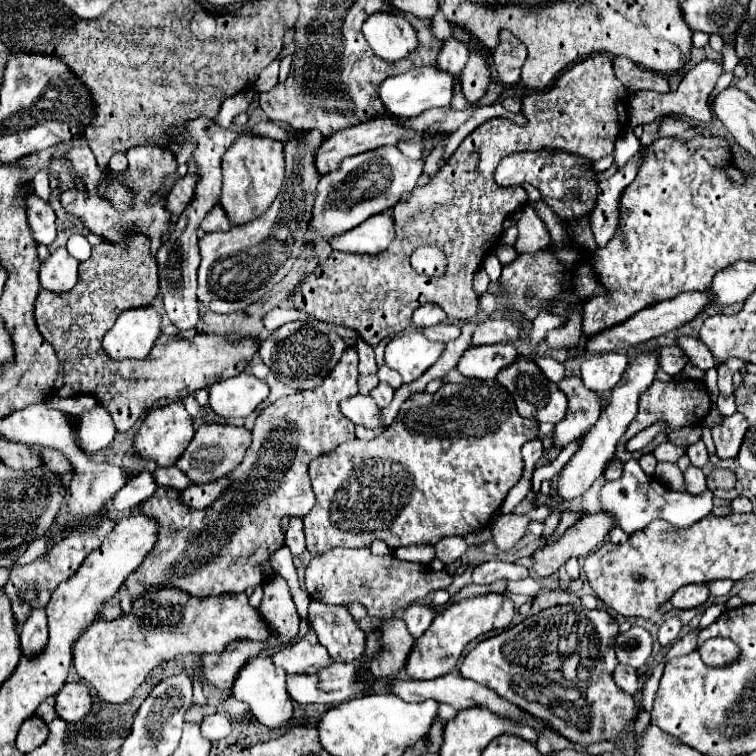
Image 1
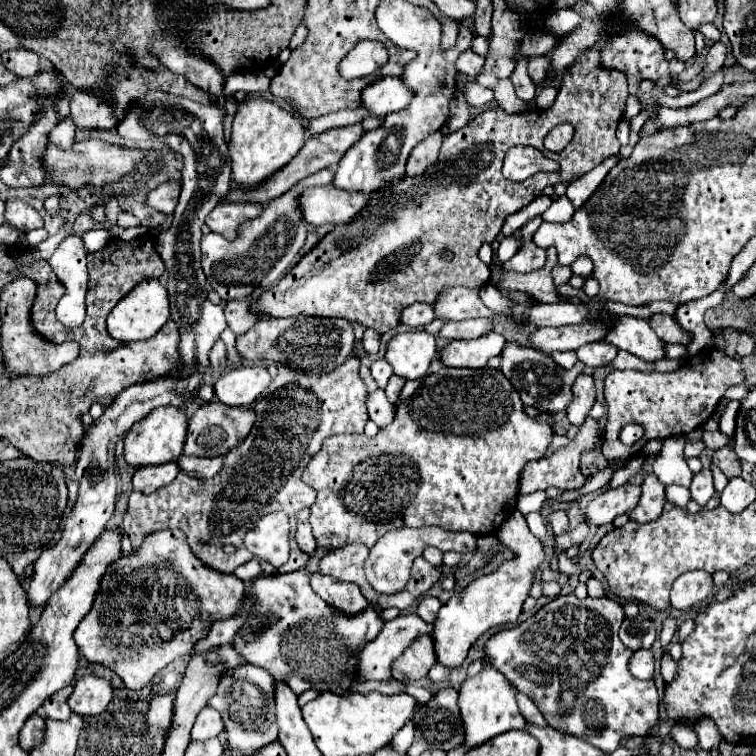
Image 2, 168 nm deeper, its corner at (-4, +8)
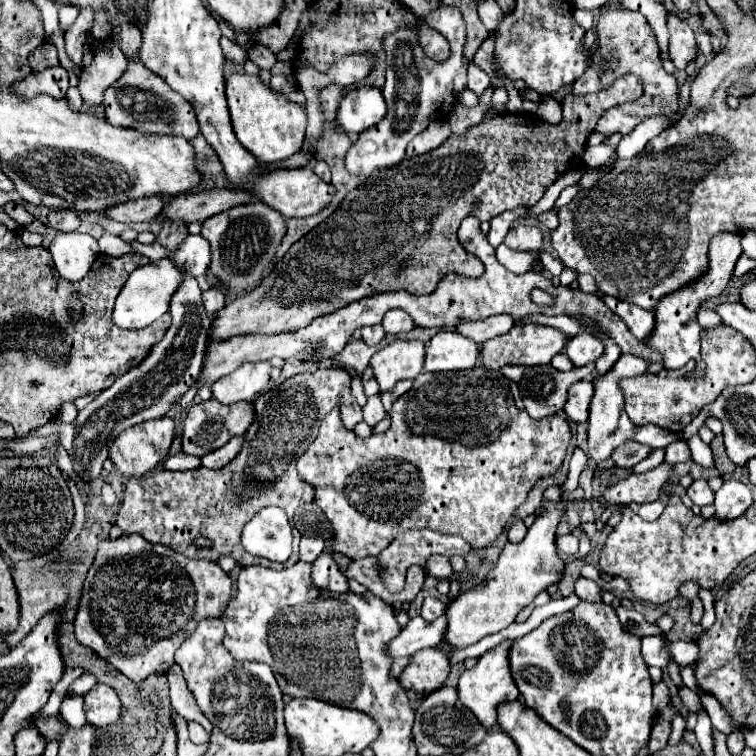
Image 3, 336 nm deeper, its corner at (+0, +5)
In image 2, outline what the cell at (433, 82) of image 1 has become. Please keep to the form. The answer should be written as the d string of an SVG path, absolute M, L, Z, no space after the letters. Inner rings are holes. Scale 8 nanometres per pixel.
M385 75L377 77L375 83L365 87L363 105L375 117L385 117L389 113L405 109L413 97L415 97L413 87L409 87L401 77Z

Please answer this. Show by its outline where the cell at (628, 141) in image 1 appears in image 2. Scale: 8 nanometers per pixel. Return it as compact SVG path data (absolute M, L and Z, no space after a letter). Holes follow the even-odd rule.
M617 153L617 155L611 155L609 159L605 159L605 163L597 165L597 167L591 169L589 173L585 173L585 175L581 175L579 179L575 179L575 181L569 183L569 187L567 187L567 197L569 197L569 201L573 203L575 209L579 209L579 207L585 205L585 201L597 191L597 187L601 185L601 181L607 177L607 173L609 173L619 161L621 161L621 155L619 155L619 153Z

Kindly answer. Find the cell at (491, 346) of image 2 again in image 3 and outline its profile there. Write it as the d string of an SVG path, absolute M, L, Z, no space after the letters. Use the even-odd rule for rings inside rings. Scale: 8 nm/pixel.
M439 332L427 344L425 372L447 372L447 370L465 370L479 366L481 354L477 354L479 344L457 334L457 332Z

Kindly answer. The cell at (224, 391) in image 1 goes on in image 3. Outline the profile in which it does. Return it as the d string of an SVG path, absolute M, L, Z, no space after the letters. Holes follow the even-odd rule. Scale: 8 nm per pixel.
M247 362L239 366L235 372L213 382L211 390L221 404L255 400L255 396L265 392L269 384L269 374L271 374L269 362Z

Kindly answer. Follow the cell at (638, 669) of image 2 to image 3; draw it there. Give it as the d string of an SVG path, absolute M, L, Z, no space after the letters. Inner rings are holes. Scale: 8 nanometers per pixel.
M657 634L657 636L645 636L643 638L643 660L647 666L657 666L663 672L667 672L667 666L673 662L673 656L669 652L669 640L665 634Z

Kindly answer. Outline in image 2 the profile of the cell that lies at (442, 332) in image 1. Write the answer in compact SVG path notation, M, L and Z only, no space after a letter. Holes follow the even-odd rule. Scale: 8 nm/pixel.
M471 319L471 321L445 321L439 331L439 337L445 341L455 339L473 339L477 335L489 333L491 319Z

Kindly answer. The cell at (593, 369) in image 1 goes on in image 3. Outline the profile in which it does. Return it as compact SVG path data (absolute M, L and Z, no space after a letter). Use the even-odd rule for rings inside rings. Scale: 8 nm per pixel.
M577 334L569 338L563 352L575 366L585 366L589 362L595 362L603 354L603 344L591 334Z

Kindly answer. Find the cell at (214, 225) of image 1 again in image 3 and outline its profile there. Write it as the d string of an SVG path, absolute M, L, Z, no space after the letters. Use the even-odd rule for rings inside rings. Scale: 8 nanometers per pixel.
M265 202L241 204L205 220L201 236L211 244L211 266L205 274L209 286L221 288L229 298L245 294L271 268L285 232L285 218Z

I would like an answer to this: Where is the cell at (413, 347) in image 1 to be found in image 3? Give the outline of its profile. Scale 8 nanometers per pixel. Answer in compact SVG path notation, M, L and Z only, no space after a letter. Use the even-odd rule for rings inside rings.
M395 340L371 356L369 364L379 390L391 390L399 380L413 380L423 372L425 344L419 340Z

